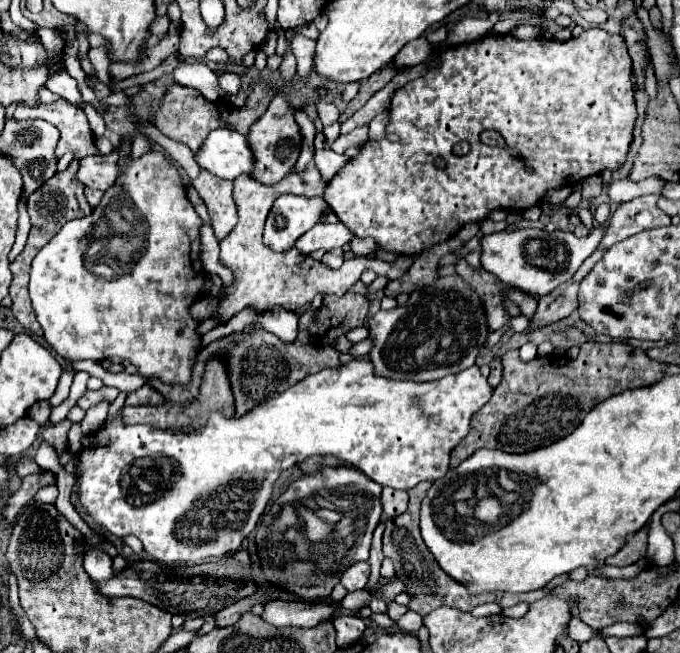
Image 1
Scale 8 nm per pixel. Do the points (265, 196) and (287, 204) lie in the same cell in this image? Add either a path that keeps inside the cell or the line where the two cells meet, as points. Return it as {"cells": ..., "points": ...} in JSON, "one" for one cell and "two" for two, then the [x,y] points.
{"cells":"two","points":[[295,247],[289,251],[278,253],[273,252],[263,242],[264,225],[273,204],[283,194],[296,194],[308,197],[323,196]]}

